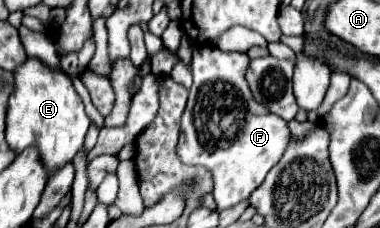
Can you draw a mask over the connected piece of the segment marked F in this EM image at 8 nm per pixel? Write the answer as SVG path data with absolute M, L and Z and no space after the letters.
M194 46L192 52L194 84L182 114L176 154L180 162L202 164L212 172L218 212L248 198L280 162L290 142L288 122L254 100L246 82L248 62L246 52L224 52L212 46Z

